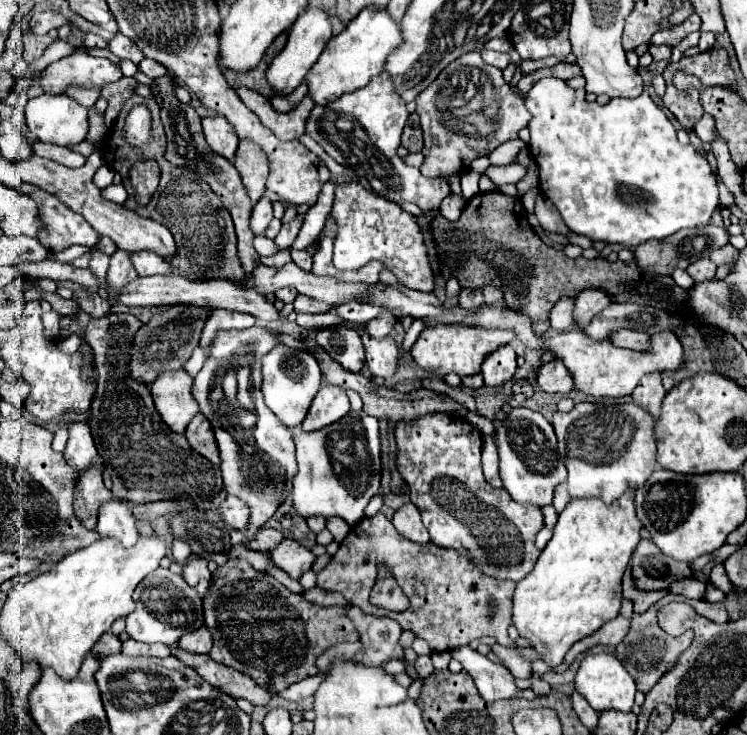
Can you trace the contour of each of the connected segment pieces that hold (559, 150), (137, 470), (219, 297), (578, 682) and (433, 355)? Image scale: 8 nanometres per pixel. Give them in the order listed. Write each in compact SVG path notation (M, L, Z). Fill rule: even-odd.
M542 78L528 92L526 108L532 114L532 120L528 122L528 130L530 130L530 142L528 144L530 144L530 154L534 156L538 170L540 170L540 190L548 190L548 198L558 208L564 222L568 222L568 228L572 232L588 236L590 240L606 240L606 242L624 244L624 246L638 246L638 244L642 244L650 238L666 238L666 236L672 236L674 232L678 232L682 228L696 228L696 226L708 224L708 220L710 220L710 216L712 216L712 212L716 210L716 204L718 204L718 188L716 188L716 180L710 172L710 164L702 156L696 154L696 148L692 144L682 146L678 142L676 128L672 126L668 116L652 102L652 98L646 90L636 98L614 98L606 106L600 106L598 102L586 100L584 88L574 90L564 80Z
M108 314L104 318L92 318L92 316L78 316L78 326L86 332L86 342L94 350L94 366L96 366L96 400L92 400L92 412L90 412L90 428L92 436L98 448L98 454L104 460L104 466L108 474L112 476L112 498L122 498L122 502L132 504L148 504L158 500L188 500L188 502L206 502L218 496L224 488L220 468L202 458L198 452L190 448L184 434L174 434L168 430L168 426L162 422L160 414L154 410L154 402L150 396L150 390L146 384L132 382L128 374L128 348L134 340L136 330L142 326L142 322L132 314Z
M148 276L148 278L136 278L130 282L126 288L122 288L120 302L130 306L130 308L162 308L162 306L172 306L172 304L194 304L194 306L212 306L212 308L224 308L224 310L238 310L238 312L248 312L254 318L262 322L270 320L280 320L280 312L276 306L266 300L262 294L240 288L230 284L228 280L214 280L214 282L192 282L186 276Z
M588 654L574 678L574 688L578 694L586 698L586 702L600 714L604 710L620 710L620 712L630 712L634 706L634 694L636 694L636 684L632 676L622 668L618 658L614 654Z
M434 326L424 328L412 346L410 354L418 366L422 366L426 372L436 376L446 376L448 372L456 372L460 376L470 376L480 372L480 364L484 358L494 352L500 346L506 346L514 340L514 334L510 330L484 330L484 328L470 328L470 326Z

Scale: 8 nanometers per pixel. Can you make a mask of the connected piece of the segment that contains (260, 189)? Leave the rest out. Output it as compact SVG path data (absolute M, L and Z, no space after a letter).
M240 142L236 150L234 166L242 176L250 200L258 202L266 190L266 178L268 178L266 154L262 154L262 150L254 146L254 142Z

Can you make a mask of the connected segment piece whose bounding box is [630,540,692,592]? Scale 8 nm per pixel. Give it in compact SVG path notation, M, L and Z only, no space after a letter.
M642 540L632 554L632 578L640 590L666 590L674 580L692 576L688 564L666 558L650 540Z

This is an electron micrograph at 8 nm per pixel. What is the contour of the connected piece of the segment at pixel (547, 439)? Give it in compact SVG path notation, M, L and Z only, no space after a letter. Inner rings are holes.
M512 408L494 432L494 442L500 456L500 478L504 488L516 502L530 502L536 506L552 504L554 486L566 480L566 466L556 448L556 434L552 424L530 408Z

